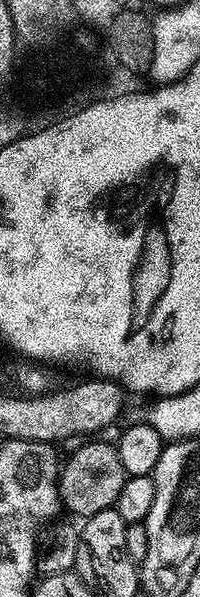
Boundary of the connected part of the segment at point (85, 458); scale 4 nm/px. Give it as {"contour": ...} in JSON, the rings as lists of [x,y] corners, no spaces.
{"contour":[[[90,439],[82,445],[70,458],[63,460],[58,474],[58,496],[64,509],[78,519],[96,515],[96,511],[113,509],[120,495],[120,487],[126,482],[124,463],[120,463],[120,455],[113,444],[102,439]]]}

